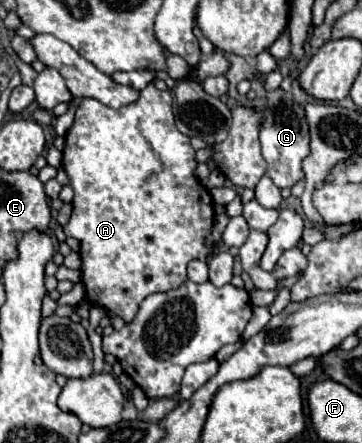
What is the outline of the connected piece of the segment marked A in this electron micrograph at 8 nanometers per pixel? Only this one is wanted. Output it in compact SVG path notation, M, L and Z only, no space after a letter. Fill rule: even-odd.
M150 83L140 91L136 103L120 109L102 105L96 99L84 99L76 109L74 125L66 133L62 155L62 167L74 189L74 211L64 225L64 233L82 243L86 301L130 323L148 295L178 289L188 279L186 265L194 259L206 261L216 249L206 245L214 229L214 199L194 175L198 165L196 151L190 145L190 137L176 129L170 91L158 91Z

